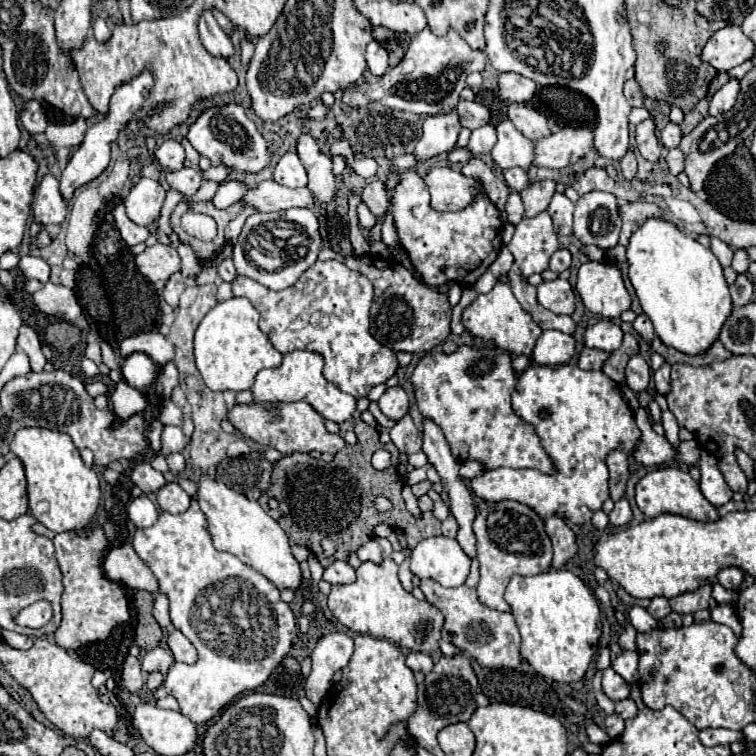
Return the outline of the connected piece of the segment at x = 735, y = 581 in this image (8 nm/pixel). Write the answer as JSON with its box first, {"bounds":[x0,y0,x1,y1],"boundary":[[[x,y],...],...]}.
{"bounds":[717,567,743,591],"boundary":[[[735,567],[721,569],[717,581],[719,581],[725,589],[733,589],[733,591],[737,591],[737,589],[739,589],[739,583],[743,581],[743,571],[741,571],[741,569],[735,569]]]}

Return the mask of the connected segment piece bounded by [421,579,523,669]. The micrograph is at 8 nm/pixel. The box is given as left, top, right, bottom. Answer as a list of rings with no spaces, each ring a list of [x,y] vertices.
[[[423,579],[421,591],[425,593],[427,601],[431,601],[431,605],[435,605],[445,617],[445,625],[441,631],[443,641],[455,643],[461,651],[471,653],[481,667],[517,669],[521,665],[521,661],[523,661],[523,657],[519,653],[521,637],[519,637],[519,629],[517,629],[511,613],[499,613],[495,609],[481,605],[475,589],[469,589],[465,585],[447,589],[431,579]]]

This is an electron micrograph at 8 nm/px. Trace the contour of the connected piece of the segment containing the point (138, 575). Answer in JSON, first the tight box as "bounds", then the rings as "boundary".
{"bounds":[103,543,157,593],"boundary":[[[129,543],[107,551],[103,559],[103,571],[111,581],[119,581],[131,589],[145,589],[151,593],[157,591],[155,575]]]}

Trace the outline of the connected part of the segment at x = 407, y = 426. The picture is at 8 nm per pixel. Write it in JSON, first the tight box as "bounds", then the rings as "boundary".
{"bounds":[377,415,421,453],"boundary":[[[405,415],[403,419],[399,419],[393,427],[379,427],[377,425],[377,431],[379,433],[387,433],[391,437],[391,441],[395,443],[395,447],[399,449],[399,453],[415,453],[415,451],[421,451],[421,437],[419,437],[419,431],[411,419],[411,415]]]}

